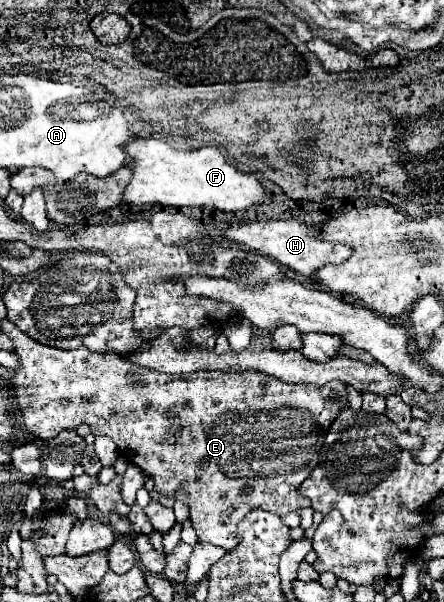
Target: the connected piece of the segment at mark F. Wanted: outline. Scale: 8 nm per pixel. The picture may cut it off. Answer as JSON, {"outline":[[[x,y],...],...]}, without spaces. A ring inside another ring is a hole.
{"outline":[[[138,138],[132,140],[126,146],[128,154],[134,156],[134,162],[130,162],[130,166],[134,168],[134,176],[124,192],[124,202],[128,204],[164,204],[164,206],[194,206],[194,208],[216,208],[222,212],[242,212],[248,210],[250,206],[260,204],[268,190],[266,186],[258,180],[256,172],[242,172],[238,170],[224,154],[218,146],[202,146],[196,150],[178,150],[174,146],[170,146],[164,140],[156,140],[156,138]]]}

